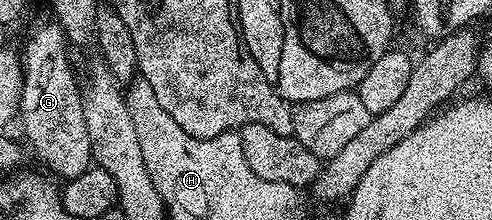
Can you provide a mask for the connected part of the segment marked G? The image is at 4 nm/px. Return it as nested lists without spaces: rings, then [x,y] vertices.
[[[52,19],[42,22],[22,48],[24,82],[18,121],[24,124],[23,140],[32,144],[37,159],[49,169],[47,172],[57,173],[60,179],[82,175],[93,164],[82,88],[76,82],[68,49],[70,42],[64,30]]]

